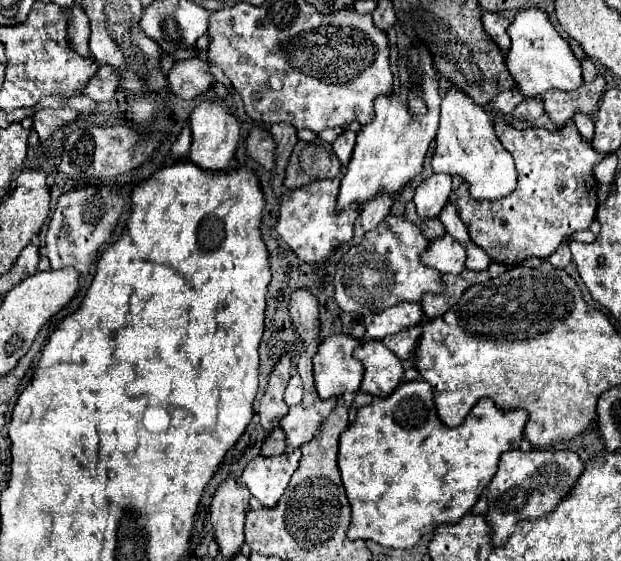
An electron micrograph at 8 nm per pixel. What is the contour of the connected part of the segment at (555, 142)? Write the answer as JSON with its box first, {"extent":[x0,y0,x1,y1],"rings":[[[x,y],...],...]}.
{"extent":[450,110,604,266],"rings":[[[494,110],[490,114],[494,116],[498,140],[516,162],[518,186],[500,200],[474,200],[464,182],[460,188],[452,190],[450,204],[456,206],[472,242],[486,250],[494,262],[518,266],[532,256],[548,258],[572,232],[590,228],[598,208],[598,180],[592,170],[602,162],[604,154],[594,152],[592,144],[580,136],[574,122],[566,122],[558,130],[516,130],[512,124],[506,124],[502,112]]]}

